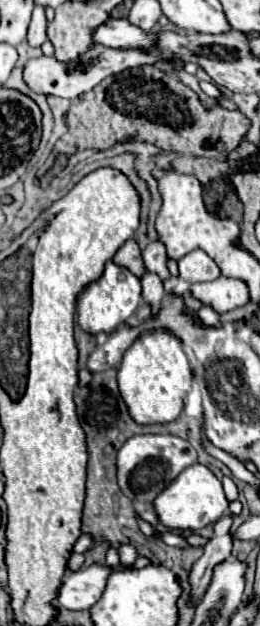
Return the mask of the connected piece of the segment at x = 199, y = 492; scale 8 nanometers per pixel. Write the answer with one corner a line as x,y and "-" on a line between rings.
194,462
168,488
164,488
164,492
154,500
154,506
160,516
160,522
170,530
194,532
216,522
228,510
228,498
224,494
222,482
214,476
214,472
208,466

